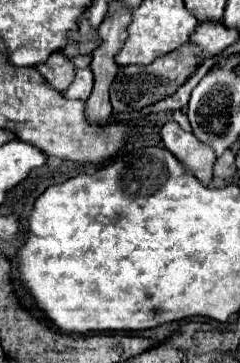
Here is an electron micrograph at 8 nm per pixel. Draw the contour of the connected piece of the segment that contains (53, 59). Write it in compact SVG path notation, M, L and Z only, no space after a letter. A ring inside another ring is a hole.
M59 51L51 53L51 57L49 57L47 61L39 63L37 71L39 71L39 73L45 77L45 81L47 81L53 89L57 89L57 91L65 91L65 89L71 85L73 77L75 77L75 69L73 69L71 61L65 59Z

